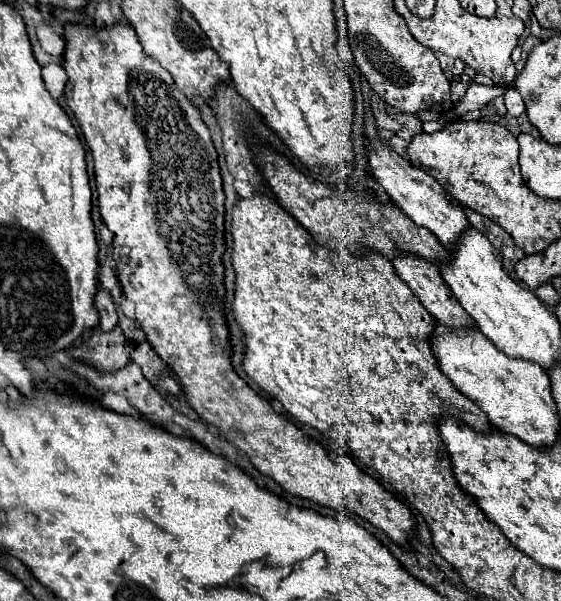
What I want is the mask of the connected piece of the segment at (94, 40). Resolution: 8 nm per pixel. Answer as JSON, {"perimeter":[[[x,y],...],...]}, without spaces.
{"perimeter":[[[68,25],[64,69],[68,73],[64,91],[66,103],[74,111],[92,151],[100,213],[108,229],[114,233],[114,259],[118,263],[120,285],[127,299],[136,305],[136,321],[146,333],[150,345],[180,377],[180,385],[190,407],[206,423],[218,427],[226,435],[228,443],[244,451],[260,473],[272,477],[288,493],[338,511],[350,509],[374,527],[382,529],[388,537],[392,537],[392,541],[408,549],[410,531],[416,525],[410,509],[380,481],[360,471],[350,457],[338,461],[292,421],[276,413],[272,405],[244,379],[240,379],[232,367],[230,329],[224,311],[226,287],[222,265],[222,255],[226,251],[226,197],[218,169],[218,153],[212,145],[208,127],[200,119],[200,111],[186,99],[184,93],[180,93],[180,89],[174,87],[172,75],[142,51],[134,29],[126,25],[114,25],[100,31]]]}

